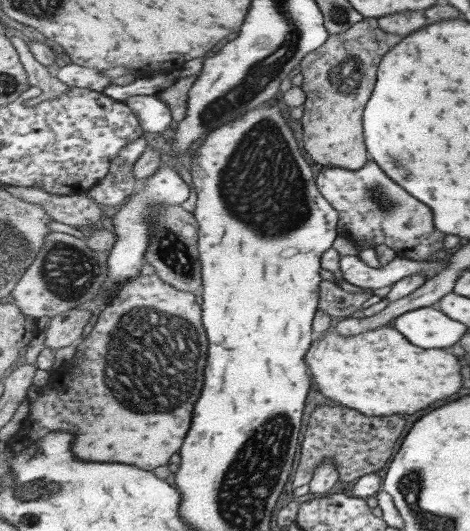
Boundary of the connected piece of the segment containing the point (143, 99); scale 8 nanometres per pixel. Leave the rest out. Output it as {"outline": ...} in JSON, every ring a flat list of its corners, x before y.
{"outline":[[135,95,125,101,147,132,168,132,174,126,173,110,160,95]]}

